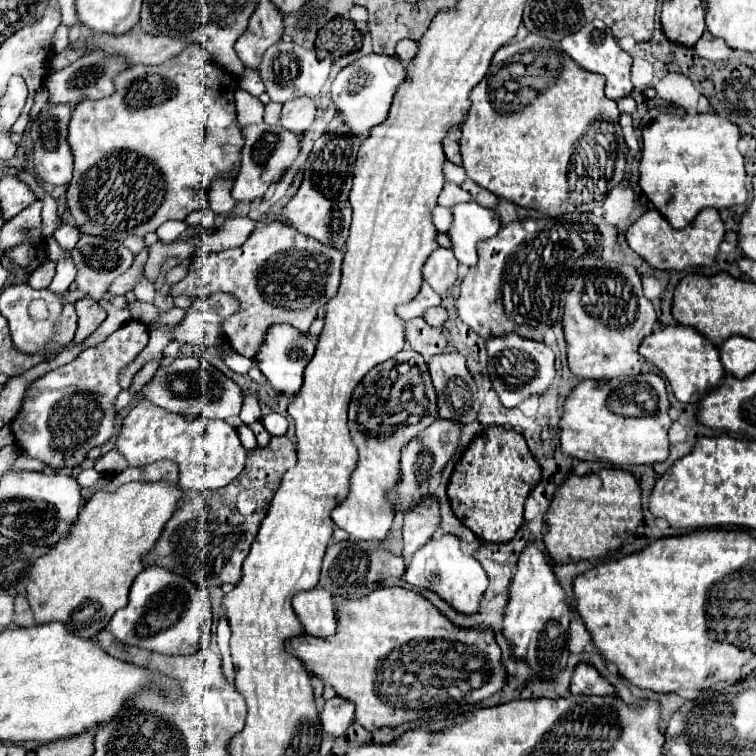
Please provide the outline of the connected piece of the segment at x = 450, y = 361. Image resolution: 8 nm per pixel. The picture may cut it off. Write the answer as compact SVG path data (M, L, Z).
M442 352L442 354L432 356L428 366L430 366L430 376L438 394L438 416L456 420L462 424L470 424L472 420L476 420L478 408L480 408L478 386L466 368L466 358L458 352Z

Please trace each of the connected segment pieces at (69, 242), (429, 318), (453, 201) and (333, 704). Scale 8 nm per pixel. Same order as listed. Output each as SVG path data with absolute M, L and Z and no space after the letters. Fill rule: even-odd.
M60 222L58 230L54 230L54 236L52 236L64 250L72 250L80 238L80 232L76 226L70 226L66 222Z
M436 306L436 308L430 308L426 314L424 314L424 320L430 324L430 326L438 326L442 328L448 320L448 312L444 306Z
M448 182L448 184L444 186L440 198L438 198L438 204L440 204L440 206L446 206L446 208L452 208L452 206L456 206L456 204L460 204L460 202L468 202L468 200L472 200L472 196L470 196L466 190L462 190L458 184Z
M334 696L332 700L326 702L326 706L320 714L324 732L328 732L332 736L342 736L348 730L348 726L354 722L354 712L356 712L356 708L348 700Z

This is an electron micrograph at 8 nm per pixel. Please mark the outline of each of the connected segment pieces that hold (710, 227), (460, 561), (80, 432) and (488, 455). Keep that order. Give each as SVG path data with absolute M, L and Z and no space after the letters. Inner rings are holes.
M704 208L694 218L694 224L676 230L666 222L666 218L656 210L644 212L626 232L626 240L630 248L640 254L652 268L658 270L686 270L692 266L710 266L718 254L718 246L726 236L724 222L716 208Z
M442 534L440 538L432 538L420 550L416 550L402 578L418 588L430 588L438 592L448 604L452 604L462 614L478 612L480 596L488 588L488 576L482 564L476 558L466 556L462 552L460 538L454 538L454 534Z
M130 320L128 324L124 324L116 332L112 332L98 346L90 346L90 348L82 350L80 356L74 358L72 362L68 362L66 366L60 366L60 368L44 374L36 382L32 382L30 388L26 390L18 416L10 424L14 438L16 438L16 446L26 456L40 460L42 464L46 464L52 470L80 466L86 460L88 450L92 450L94 446L102 446L104 442L108 442L114 436L114 428L116 428L114 422L118 416L118 410L114 408L114 400L122 390L120 372L130 362L134 362L134 358L144 350L146 344L148 344L148 326L144 322Z
M504 428L480 432L454 468L448 484L448 498L454 514L480 540L510 542L524 524L524 502L540 482L540 466L528 450L522 434Z

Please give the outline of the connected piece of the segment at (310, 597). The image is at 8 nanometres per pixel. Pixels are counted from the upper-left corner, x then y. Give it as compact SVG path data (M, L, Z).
M316 586L308 592L298 592L292 600L292 606L306 634L328 638L336 632L336 610L332 596L326 590Z

